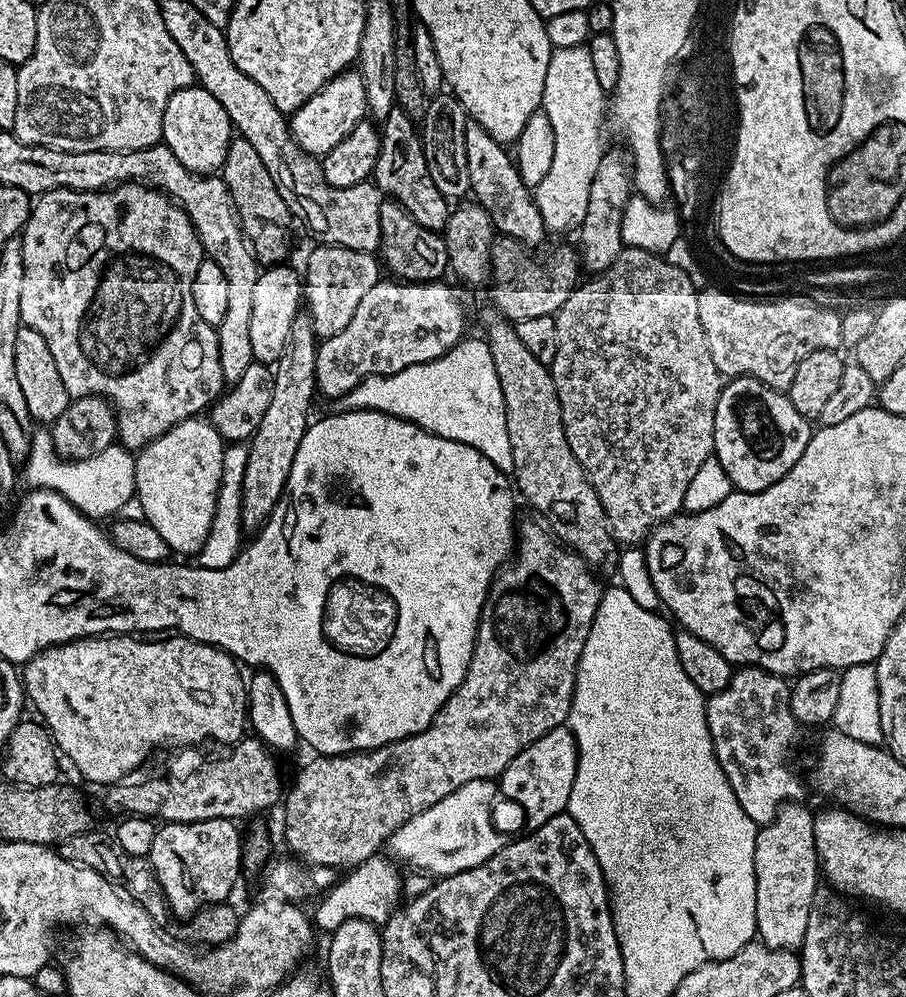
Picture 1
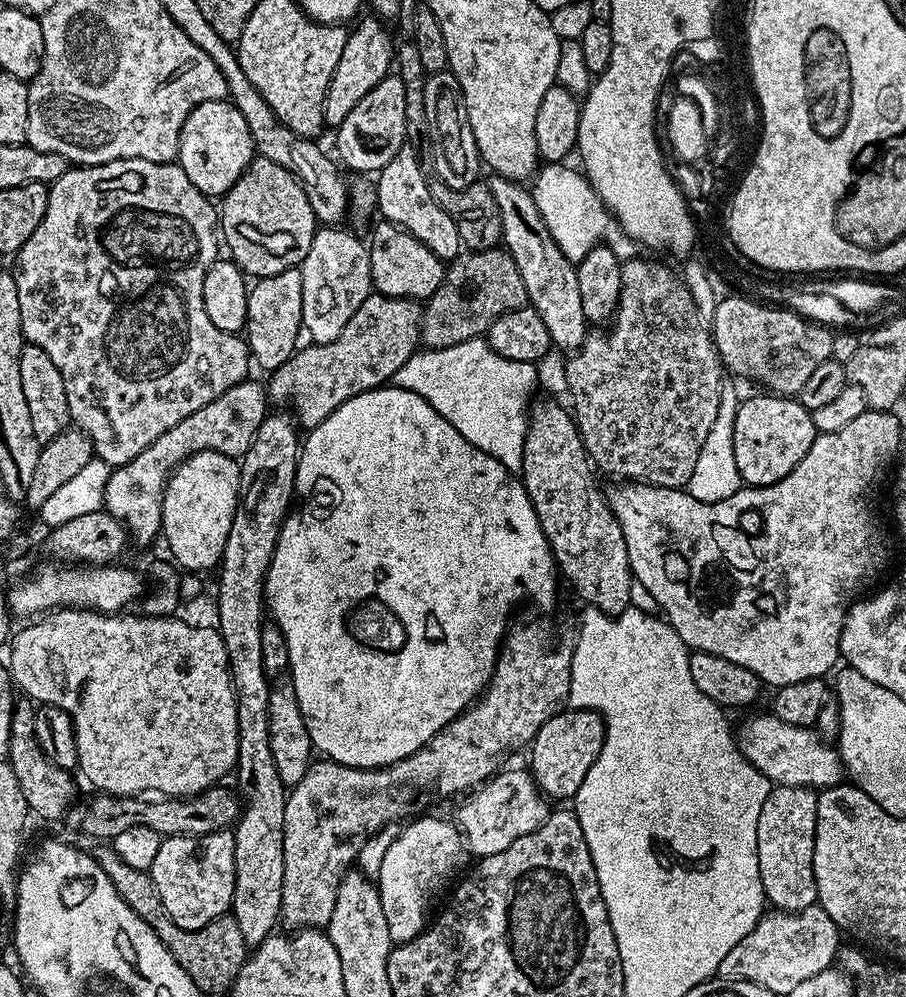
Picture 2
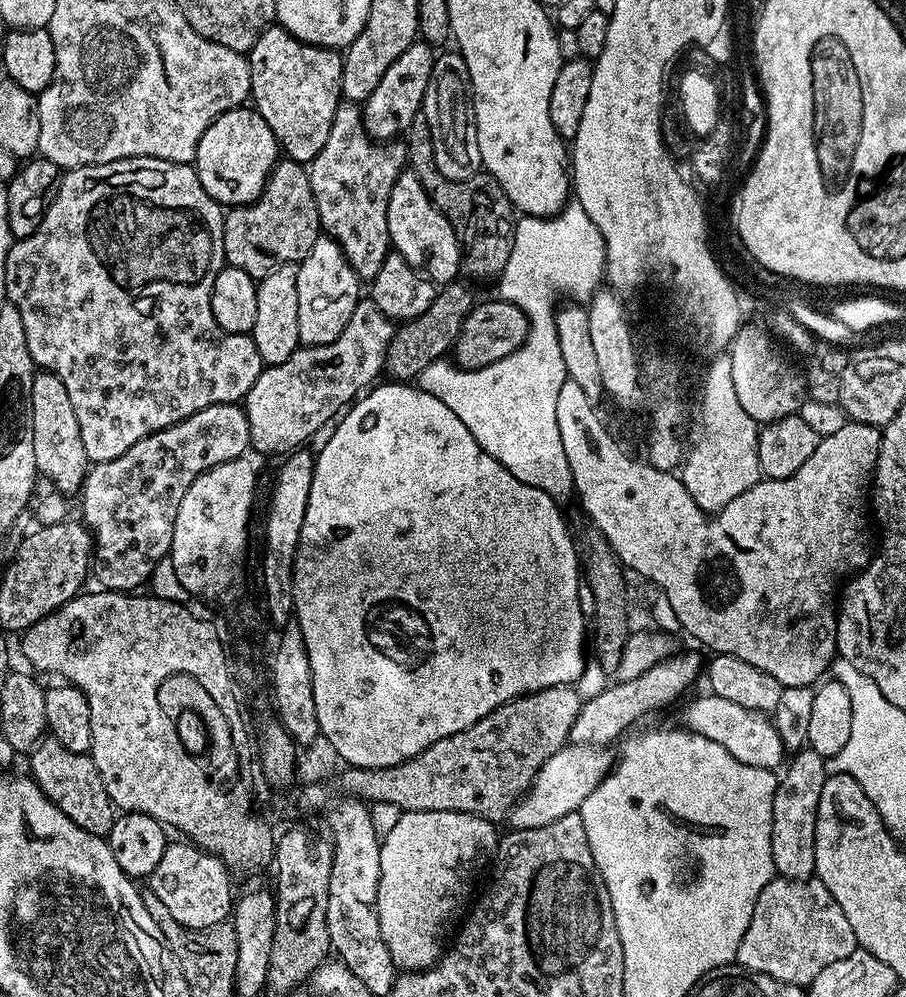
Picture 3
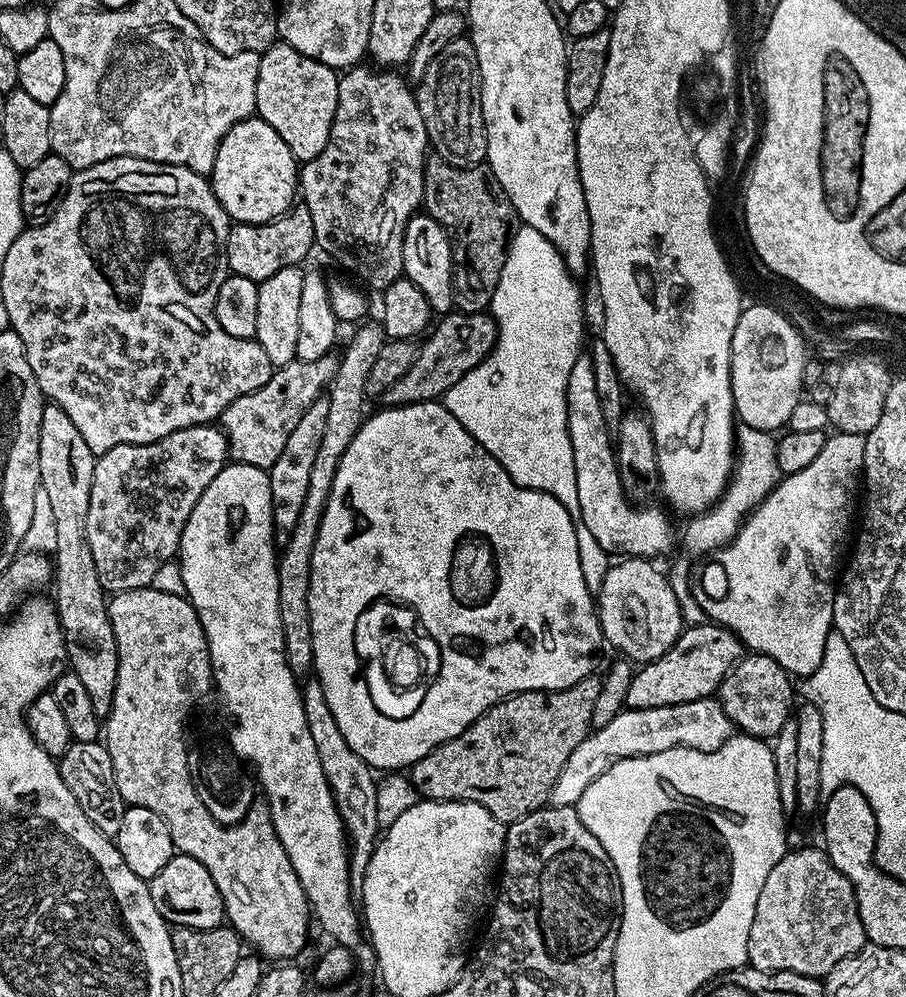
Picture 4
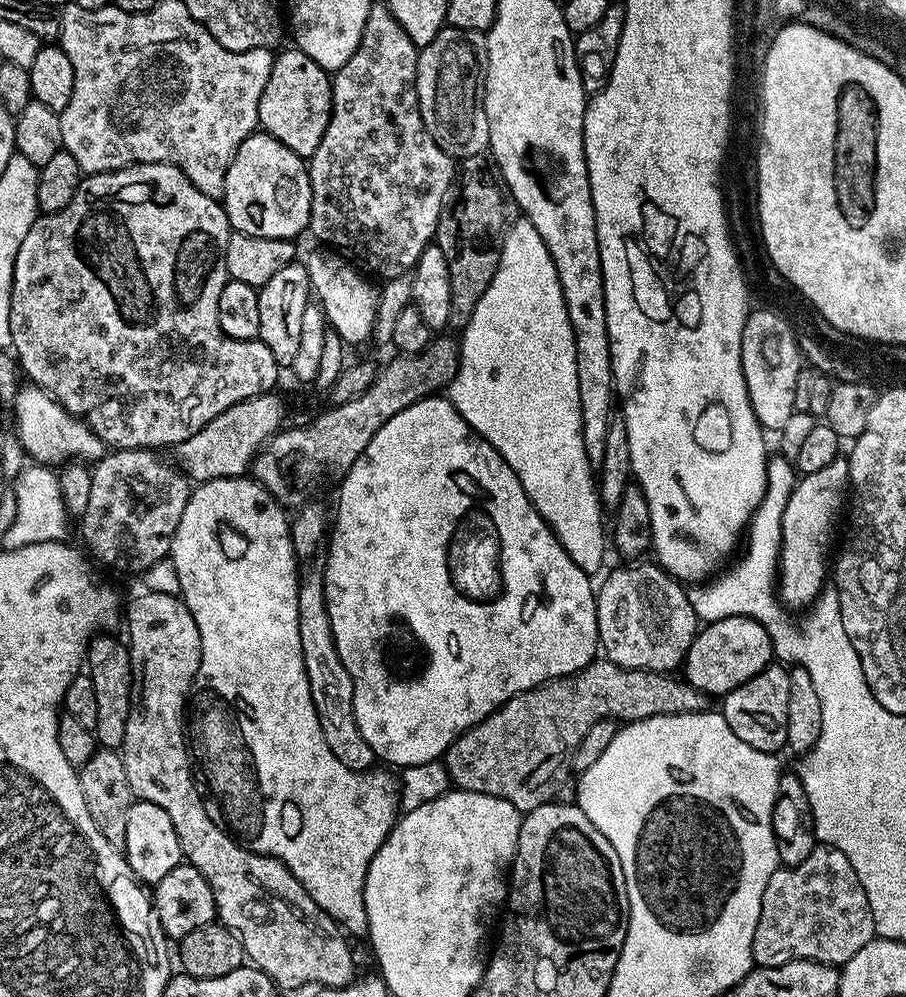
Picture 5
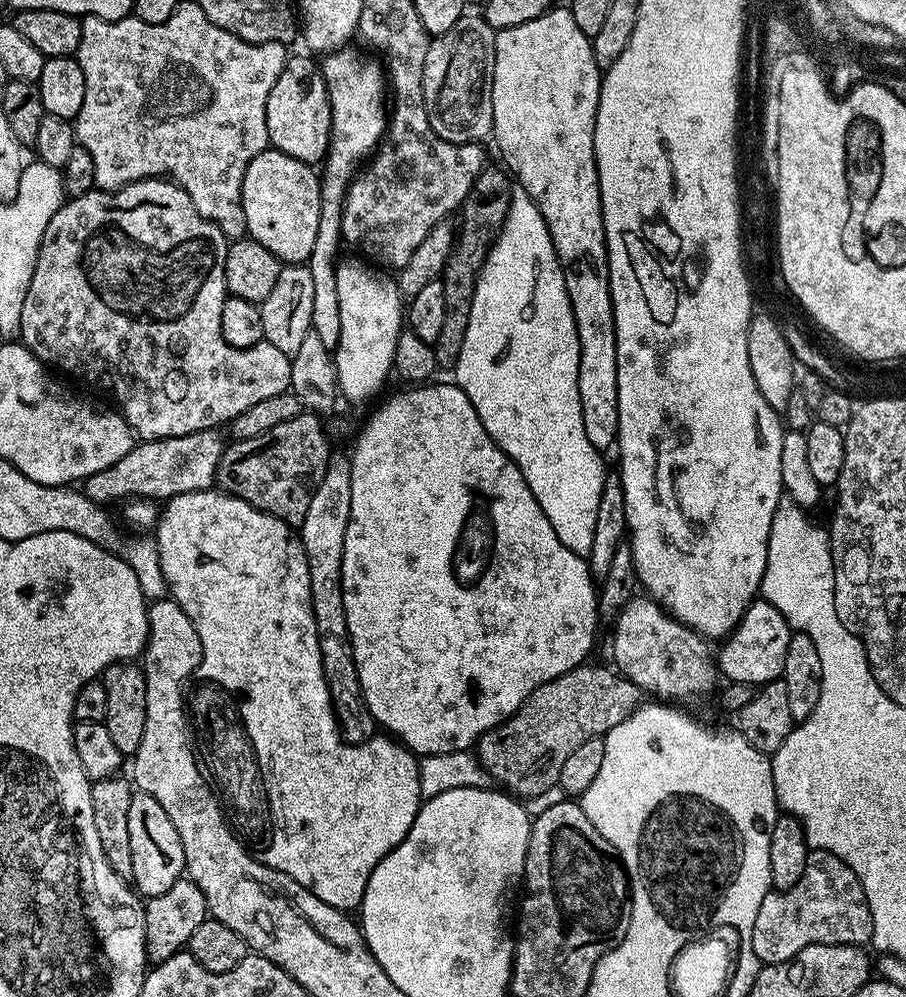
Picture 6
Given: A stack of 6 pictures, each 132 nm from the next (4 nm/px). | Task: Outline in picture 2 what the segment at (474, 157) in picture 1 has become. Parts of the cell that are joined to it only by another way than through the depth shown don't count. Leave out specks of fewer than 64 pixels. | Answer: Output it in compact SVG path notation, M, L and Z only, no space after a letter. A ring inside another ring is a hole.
M493 175L487 181L490 194L494 194L494 202L498 202L498 214L502 218L502 244L508 253L514 258L514 266L518 266L518 274L522 274L522 286L526 286L526 294L528 295L528 304L538 314L538 318L542 318L543 324L546 326L546 330L550 330L550 338L553 345L557 349L561 348L564 354L571 354L580 348L584 344L584 339L590 334L590 325L586 314L582 310L582 297L580 291L578 291L578 274L576 273L576 264L573 261L566 258L566 254L562 254L562 250L558 246L558 242L554 242L554 238L550 234L550 230L546 230L546 222L542 222L542 214L538 214L538 206L534 202L531 191L523 183L508 180L505 176Z

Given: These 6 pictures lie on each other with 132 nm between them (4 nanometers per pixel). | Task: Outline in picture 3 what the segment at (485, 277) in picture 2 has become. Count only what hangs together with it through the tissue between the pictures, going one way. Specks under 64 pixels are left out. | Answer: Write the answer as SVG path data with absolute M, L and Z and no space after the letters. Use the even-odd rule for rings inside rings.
M461 282L443 287L430 302L430 310L413 320L405 320L393 331L390 346L386 350L383 371L389 372L396 382L412 382L420 377L426 366L443 361L448 350L459 341L465 318L474 307L472 292Z

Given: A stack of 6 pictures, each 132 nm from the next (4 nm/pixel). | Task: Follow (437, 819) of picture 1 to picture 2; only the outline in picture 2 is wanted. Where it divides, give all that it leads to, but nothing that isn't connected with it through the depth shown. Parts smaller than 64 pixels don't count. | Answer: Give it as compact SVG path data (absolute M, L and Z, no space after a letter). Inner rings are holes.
M520 768L497 772L491 780L479 785L454 815L454 823L460 829L467 851L471 855L473 852L476 858L506 850L510 842L538 830L538 826L546 822L550 811L549 801L537 788L535 779L525 769L524 772Z

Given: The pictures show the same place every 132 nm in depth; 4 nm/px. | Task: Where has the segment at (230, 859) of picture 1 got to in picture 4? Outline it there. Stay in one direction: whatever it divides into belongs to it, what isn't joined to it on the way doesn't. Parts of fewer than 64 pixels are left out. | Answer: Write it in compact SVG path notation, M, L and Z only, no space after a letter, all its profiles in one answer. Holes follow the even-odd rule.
M173 855L172 860L166 862L166 866L162 866L162 870L152 877L148 889L158 914L162 914L169 925L206 930L219 928L225 923L224 903L218 894L218 886L214 886L210 870L206 870L206 866L194 858Z

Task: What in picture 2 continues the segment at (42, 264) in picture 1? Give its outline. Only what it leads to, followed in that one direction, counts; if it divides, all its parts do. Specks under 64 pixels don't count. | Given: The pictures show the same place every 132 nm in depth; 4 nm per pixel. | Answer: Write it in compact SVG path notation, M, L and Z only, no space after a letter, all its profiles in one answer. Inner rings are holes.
M115 160L105 164L72 166L62 174L62 178L55 180L49 187L46 214L42 218L42 222L38 222L38 230L34 230L34 234L30 234L30 238L26 238L26 246L22 246L22 250L17 252L14 257L14 263L16 263L14 275L18 282L18 303L22 309L22 334L27 343L46 350L47 354L50 354L51 361L61 371L62 379L65 382L66 399L69 402L69 418L75 427L90 438L95 459L106 462L109 466L119 466L138 458L138 454L142 454L142 450L146 450L146 446L150 446L150 442L158 442L158 438L162 438L162 434L166 434L166 430L174 430L174 426L178 426L178 422L182 422L182 418L190 418L190 414L194 414L194 410L202 410L202 406L206 406L206 402L214 402L214 398L218 398L218 394L226 394L226 390L230 390L230 386L240 384L249 375L250 353L247 339L241 338L235 332L218 330L218 326L214 326L214 322L210 322L210 317L206 314L206 306L202 302L202 282L206 282L206 270L210 270L210 266L218 259L216 244L218 248L217 209L214 207L213 201L200 192L198 186L194 186L194 182L190 182L190 178L186 178L186 170L182 170L179 163L159 164L145 160Z

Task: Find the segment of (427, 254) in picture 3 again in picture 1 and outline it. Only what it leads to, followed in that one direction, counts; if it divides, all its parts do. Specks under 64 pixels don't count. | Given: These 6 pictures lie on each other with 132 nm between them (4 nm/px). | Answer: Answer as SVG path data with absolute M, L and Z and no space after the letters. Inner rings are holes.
M393 110L383 117L380 134L380 153L378 154L374 183L381 192L396 200L415 220L430 230L440 232L446 226L450 211L450 200L434 186L424 153L424 142L418 131L417 121L399 110Z

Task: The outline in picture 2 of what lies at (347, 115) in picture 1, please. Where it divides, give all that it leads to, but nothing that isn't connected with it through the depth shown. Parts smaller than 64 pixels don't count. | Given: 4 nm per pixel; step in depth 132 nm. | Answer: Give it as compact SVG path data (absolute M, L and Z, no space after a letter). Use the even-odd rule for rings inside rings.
M379 18L364 20L348 33L346 47L342 49L342 58L338 58L338 66L334 70L334 78L330 78L330 86L326 90L324 103L324 123L338 126L346 118L350 110L369 94L374 86L378 86L385 76L389 75L394 64L394 40L387 32L385 21Z

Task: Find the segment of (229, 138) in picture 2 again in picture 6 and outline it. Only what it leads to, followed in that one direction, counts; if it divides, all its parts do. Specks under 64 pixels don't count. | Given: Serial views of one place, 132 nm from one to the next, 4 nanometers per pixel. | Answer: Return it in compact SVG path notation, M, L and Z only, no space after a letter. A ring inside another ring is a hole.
M266 150L246 166L242 182L242 210L246 216L246 232L262 242L285 265L304 264L314 250L320 217L320 176L313 165L298 162L290 154Z

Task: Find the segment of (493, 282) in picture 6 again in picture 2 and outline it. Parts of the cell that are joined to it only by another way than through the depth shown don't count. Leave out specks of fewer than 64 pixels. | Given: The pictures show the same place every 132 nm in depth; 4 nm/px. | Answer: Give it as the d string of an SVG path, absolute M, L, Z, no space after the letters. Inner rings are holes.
M548 162L531 177L530 191L538 206L538 214L542 214L542 222L546 222L546 230L558 242L562 254L573 262L579 262L590 254L590 250L605 239L604 213L608 208L592 189L592 183L583 171L567 168L564 162ZM477 338L470 342L462 342L458 346L450 346L449 348L418 350L398 371L396 371L396 373L393 374L391 383L397 388L405 388L414 394L418 394L422 398L426 398L426 402L430 402L430 406L434 406L434 410L438 410L438 414L442 414L442 418L446 418L446 422L450 422L450 426L454 426L454 430L458 430L458 434L462 434L462 438L466 438L466 442L478 446L478 450L490 454L498 462L502 462L502 466L506 466L509 472L516 474L520 472L522 458L524 457L524 439L528 433L528 409L530 407L530 401L534 396L532 391L536 388L536 370L538 370L536 364L522 362L521 360L507 360L506 358L502 358L490 347L487 339Z

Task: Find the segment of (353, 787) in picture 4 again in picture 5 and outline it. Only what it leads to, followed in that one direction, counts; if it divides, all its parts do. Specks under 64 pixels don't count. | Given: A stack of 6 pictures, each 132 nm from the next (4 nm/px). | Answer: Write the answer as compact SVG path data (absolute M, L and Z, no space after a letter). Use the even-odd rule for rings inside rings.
M309 563L298 580L298 630L302 634L302 662L304 673L310 682L310 698L314 698L314 710L326 734L326 746L334 750L334 758L355 772L367 772L377 763L370 742L362 738L358 722L354 718L354 686L346 666L338 658L334 646L334 630L330 630L330 614L326 610L324 570L319 563Z

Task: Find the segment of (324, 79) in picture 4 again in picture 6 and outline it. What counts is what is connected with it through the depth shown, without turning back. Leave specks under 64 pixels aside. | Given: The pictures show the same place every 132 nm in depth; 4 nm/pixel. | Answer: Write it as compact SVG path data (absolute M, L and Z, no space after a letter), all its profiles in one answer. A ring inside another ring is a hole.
M289 55L270 98L266 98L266 130L268 143L275 151L316 166L328 155L328 143L332 141L332 107L320 64L312 61L315 59L311 55L303 55Z

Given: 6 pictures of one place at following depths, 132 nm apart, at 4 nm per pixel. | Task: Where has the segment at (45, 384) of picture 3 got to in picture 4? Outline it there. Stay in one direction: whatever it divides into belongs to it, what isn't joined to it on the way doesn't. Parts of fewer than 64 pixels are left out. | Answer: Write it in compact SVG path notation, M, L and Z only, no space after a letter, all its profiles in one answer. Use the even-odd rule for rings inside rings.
M47 403L42 412L42 426L38 434L38 466L40 467L40 487L46 490L50 501L50 514L54 514L54 603L60 619L60 629L64 635L67 667L86 686L94 714L106 718L114 702L114 686L118 674L118 654L112 623L108 621L108 600L102 582L98 582L98 570L94 566L94 554L90 554L90 542L86 538L86 514L90 510L90 482L94 482L96 456L86 446L82 434L66 412L56 404Z

